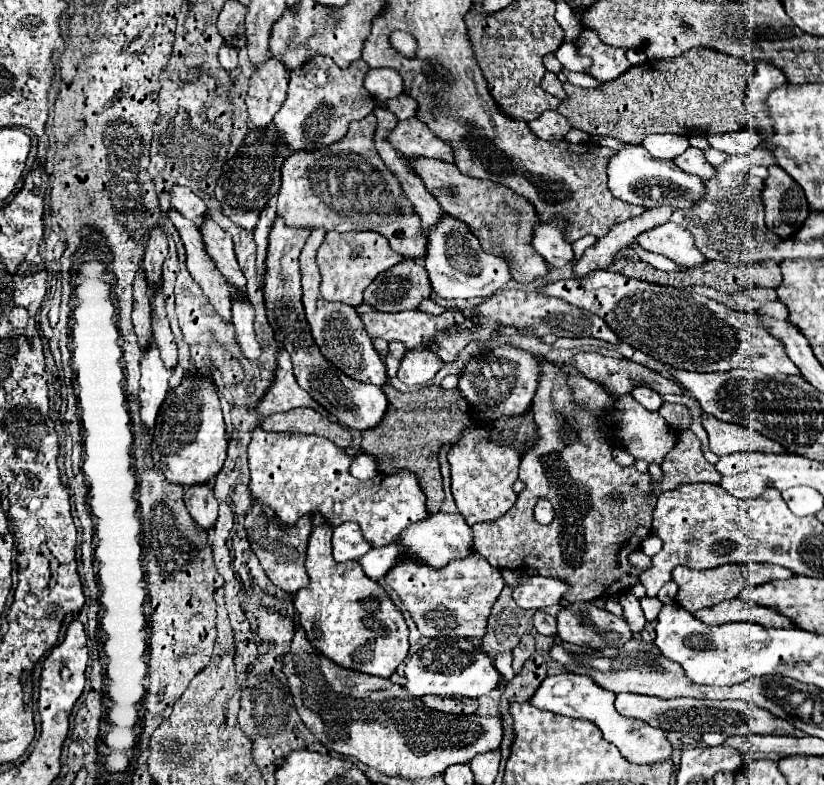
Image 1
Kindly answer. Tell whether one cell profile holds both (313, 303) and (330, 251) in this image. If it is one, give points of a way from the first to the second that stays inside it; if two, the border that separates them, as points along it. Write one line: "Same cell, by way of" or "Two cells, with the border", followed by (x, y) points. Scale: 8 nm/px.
Two cells, with the border (327, 232), (324, 242), (317, 252), (317, 262), (322, 276), (320, 285), (322, 297), (326, 298), (326, 301), (339, 301), (353, 305), (355, 308)

